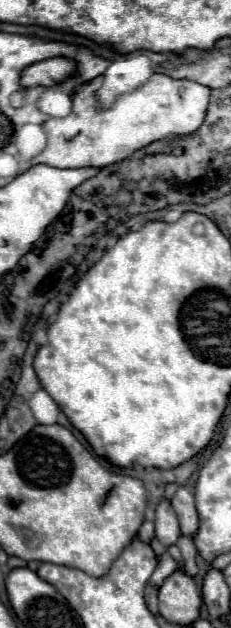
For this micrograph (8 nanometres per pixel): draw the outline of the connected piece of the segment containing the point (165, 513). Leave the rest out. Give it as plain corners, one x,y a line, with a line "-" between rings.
166,498
160,500
160,504
156,506
154,524
156,524
156,538
164,546
176,544
176,540
180,536
180,524
178,524
178,518
176,518
176,512
174,512
170,500
166,500

